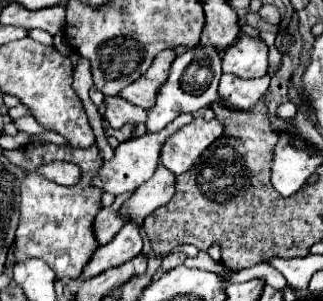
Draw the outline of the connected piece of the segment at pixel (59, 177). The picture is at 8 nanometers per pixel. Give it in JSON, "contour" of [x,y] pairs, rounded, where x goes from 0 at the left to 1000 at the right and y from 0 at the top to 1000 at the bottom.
{"contour":[[[158,538],[158,545],[139,545],[139,551],[121,558],[121,571],[139,591],[152,591],[152,598],[189,611],[189,618],[226,618],[245,598],[245,585],[251,585],[245,551],[214,545],[214,538]]]}

